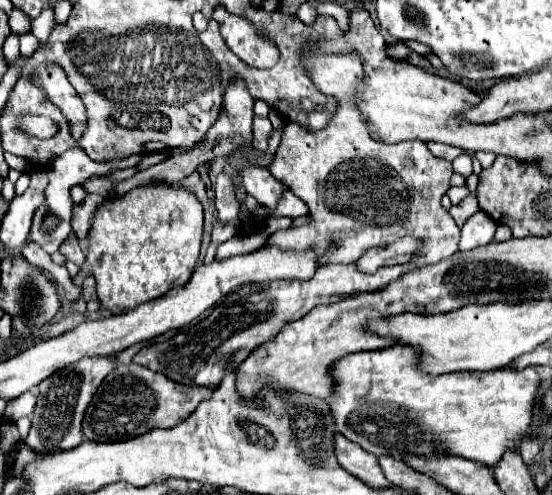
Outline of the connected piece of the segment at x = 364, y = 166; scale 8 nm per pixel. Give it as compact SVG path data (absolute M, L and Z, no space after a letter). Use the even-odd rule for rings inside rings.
M304 43L298 51L300 63L306 75L314 83L322 83L322 91L330 95L340 95L340 111L336 111L332 123L318 133L308 133L302 127L286 125L282 133L282 143L278 147L274 159L274 177L280 179L286 187L294 191L310 207L312 223L299 227L281 229L273 233L267 244L284 247L284 251L314 251L320 265L324 263L354 263L366 249L372 247L385 248L392 241L400 237L416 237L422 239L420 251L408 263L404 263L404 271L420 269L426 265L440 263L458 251L460 229L454 219L442 209L440 199L450 189L452 177L452 163L440 157L434 157L426 143L422 141L402 141L396 145L386 145L374 141L366 127L362 115L356 111L352 103L352 89L362 79L362 61L358 51L344 51L344 53L326 53L320 49L318 43Z

